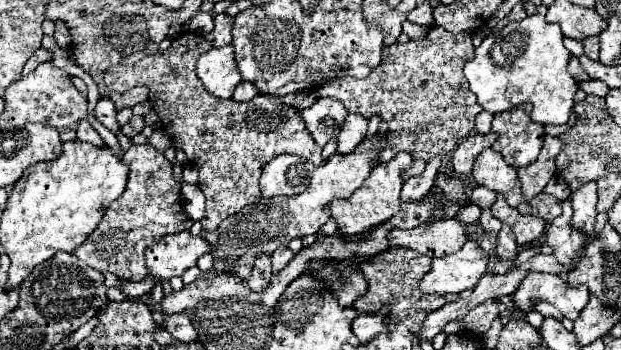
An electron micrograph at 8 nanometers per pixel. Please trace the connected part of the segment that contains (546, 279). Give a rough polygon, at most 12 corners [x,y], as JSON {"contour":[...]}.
{"contour":[[531,272],[513,302],[529,312],[541,298],[577,320],[589,302],[585,286]]}

